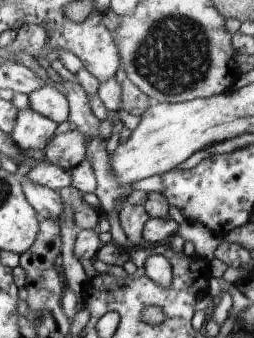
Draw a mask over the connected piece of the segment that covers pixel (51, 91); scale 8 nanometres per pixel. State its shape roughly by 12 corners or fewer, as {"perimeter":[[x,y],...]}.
{"perimeter":[[54,86],[29,94],[29,106],[58,124],[68,121],[70,104]]}

